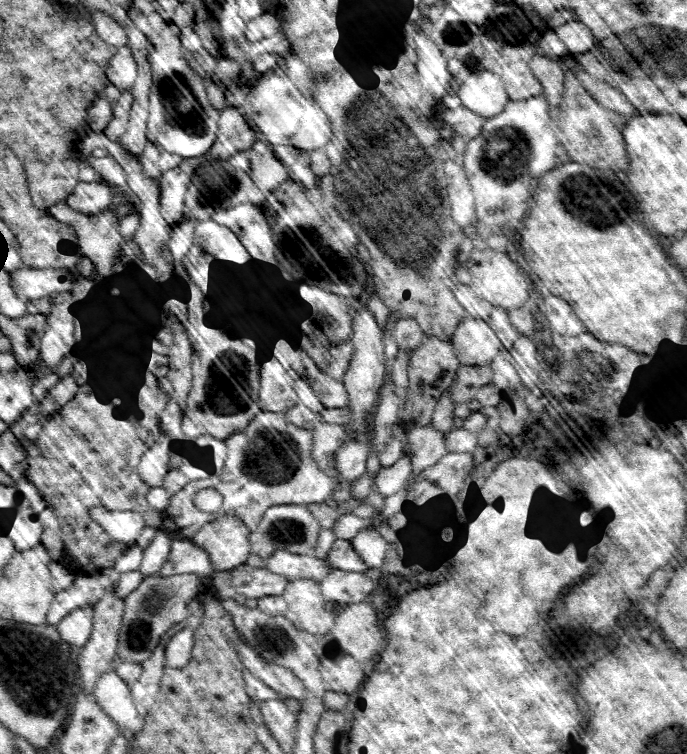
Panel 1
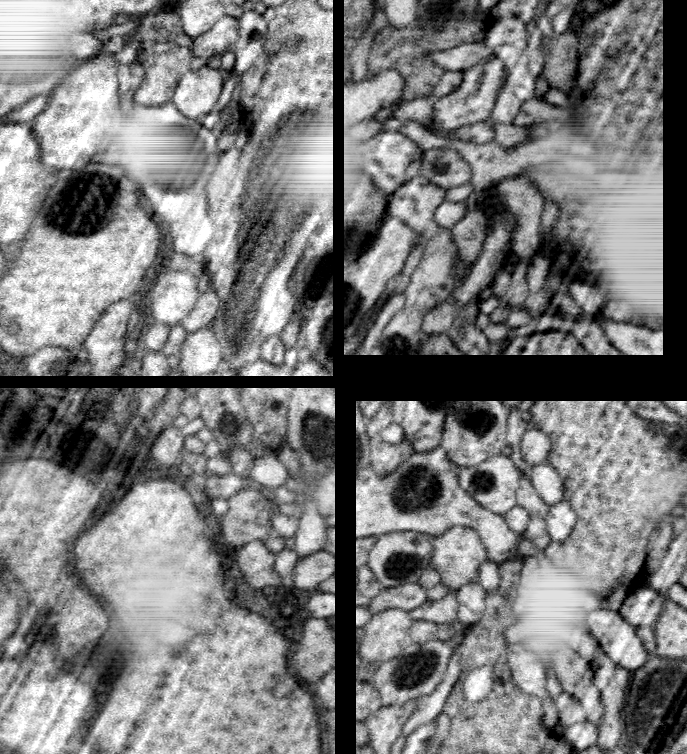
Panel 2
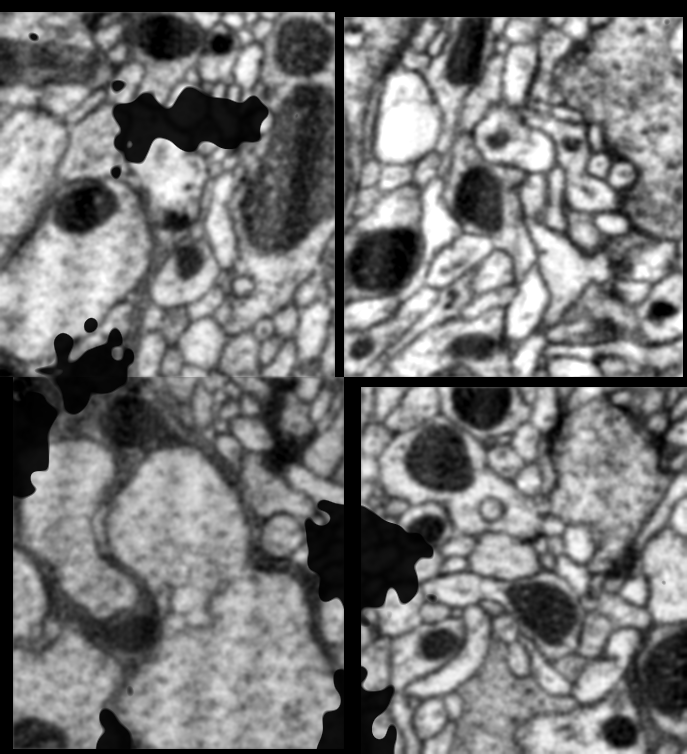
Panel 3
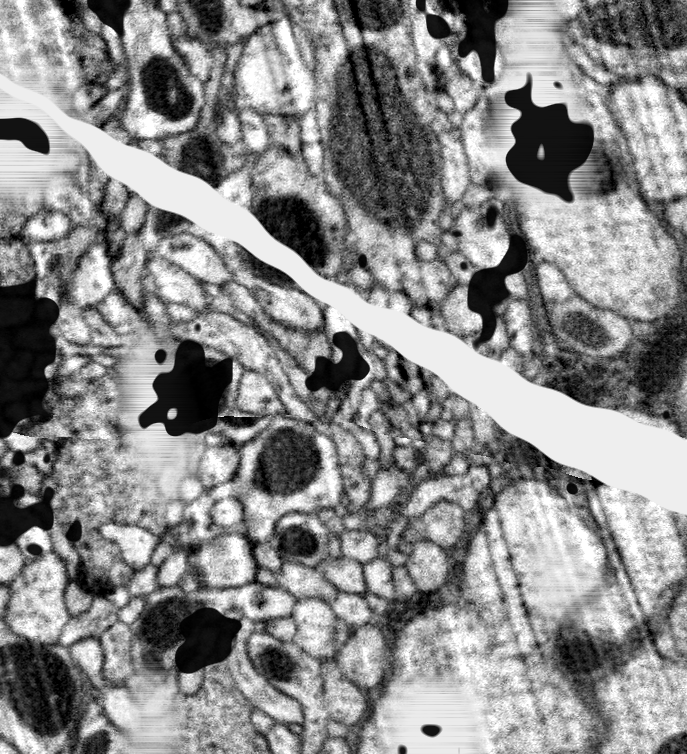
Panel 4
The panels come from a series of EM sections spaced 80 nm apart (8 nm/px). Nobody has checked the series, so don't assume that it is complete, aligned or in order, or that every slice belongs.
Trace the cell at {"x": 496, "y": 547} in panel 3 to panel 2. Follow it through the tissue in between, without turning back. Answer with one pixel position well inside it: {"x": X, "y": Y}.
{"x": 457, "y": 554}

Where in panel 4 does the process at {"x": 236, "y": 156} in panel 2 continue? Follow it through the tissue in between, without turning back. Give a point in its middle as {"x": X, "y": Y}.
{"x": 455, "y": 176}

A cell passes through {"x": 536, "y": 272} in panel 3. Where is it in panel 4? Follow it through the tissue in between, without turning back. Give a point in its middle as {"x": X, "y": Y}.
{"x": 136, "y": 335}

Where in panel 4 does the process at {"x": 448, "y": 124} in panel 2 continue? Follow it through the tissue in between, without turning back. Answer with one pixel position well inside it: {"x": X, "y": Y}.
{"x": 164, "y": 103}

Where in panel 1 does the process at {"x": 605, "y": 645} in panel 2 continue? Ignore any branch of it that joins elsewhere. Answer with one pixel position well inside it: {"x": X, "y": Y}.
{"x": 76, "y": 629}

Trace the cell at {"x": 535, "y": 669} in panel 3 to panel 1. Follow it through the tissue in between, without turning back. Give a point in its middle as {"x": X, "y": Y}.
{"x": 144, "y": 692}

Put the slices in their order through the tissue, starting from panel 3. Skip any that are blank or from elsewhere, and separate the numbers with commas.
3, 4, 1, 2

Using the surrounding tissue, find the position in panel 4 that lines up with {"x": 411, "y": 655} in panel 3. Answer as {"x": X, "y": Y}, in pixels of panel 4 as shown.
{"x": 299, "y": 675}

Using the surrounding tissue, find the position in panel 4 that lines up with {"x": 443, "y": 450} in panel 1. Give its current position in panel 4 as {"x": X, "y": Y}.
{"x": 456, "y": 469}

